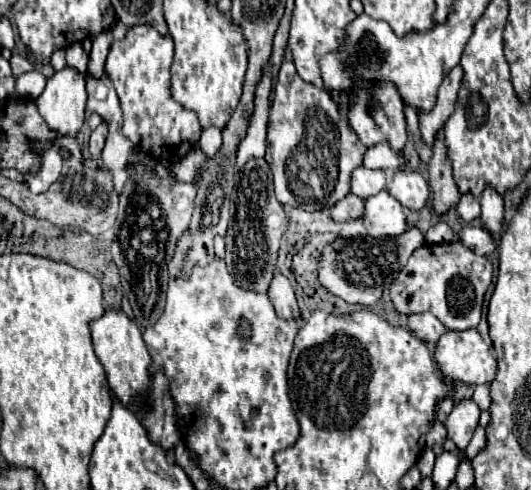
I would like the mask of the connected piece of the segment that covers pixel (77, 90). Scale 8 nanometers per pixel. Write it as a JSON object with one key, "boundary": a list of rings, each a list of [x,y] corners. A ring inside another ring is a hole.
{"boundary":[[[74,67],[56,71],[42,95],[36,99],[38,111],[50,129],[66,135],[78,135],[86,109],[86,79]]]}

